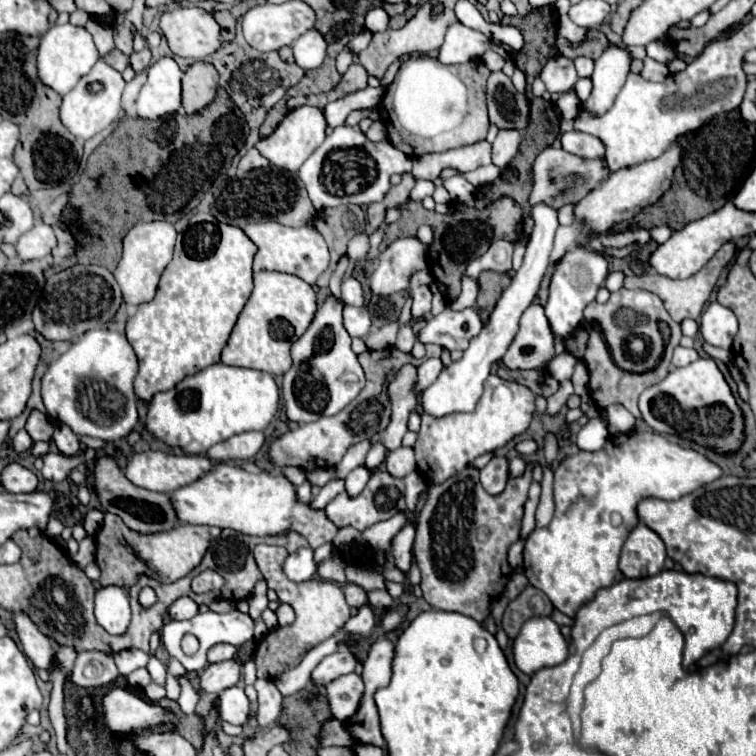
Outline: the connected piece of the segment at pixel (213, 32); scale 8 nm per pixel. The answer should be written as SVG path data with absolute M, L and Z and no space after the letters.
M179 7L179 9L165 11L161 15L161 29L169 41L171 51L179 57L189 57L189 59L201 61L205 55L215 53L219 43L221 43L217 21L213 19L211 13L207 13L199 7Z

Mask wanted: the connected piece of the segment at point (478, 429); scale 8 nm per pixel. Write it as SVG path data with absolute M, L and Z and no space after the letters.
M489 375L485 381L485 391L471 413L453 413L447 417L433 417L429 413L421 415L421 429L417 433L417 443L413 445L417 457L419 475L429 483L443 483L469 461L483 453L493 453L495 449L509 443L513 437L521 435L535 413L535 393L519 383L505 381L497 375Z

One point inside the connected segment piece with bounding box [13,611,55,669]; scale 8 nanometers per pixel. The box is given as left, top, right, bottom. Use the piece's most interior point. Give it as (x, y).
(38, 647)

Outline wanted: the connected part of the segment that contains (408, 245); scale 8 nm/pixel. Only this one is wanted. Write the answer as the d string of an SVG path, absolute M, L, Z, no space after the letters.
M417 237L393 241L381 255L377 269L369 277L369 287L375 295L391 295L409 289L409 279L415 271L427 267L427 249Z

